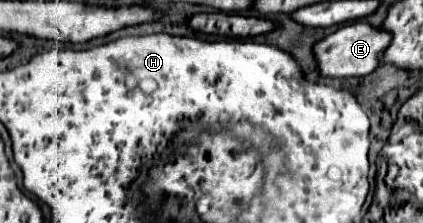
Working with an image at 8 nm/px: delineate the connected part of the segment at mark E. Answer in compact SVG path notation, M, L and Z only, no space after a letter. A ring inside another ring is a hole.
M355 22L339 28L325 40L317 42L315 46L315 58L319 64L319 70L323 76L331 78L347 78L347 76L365 76L371 74L381 66L381 56L391 44L391 32L375 28L367 22Z

